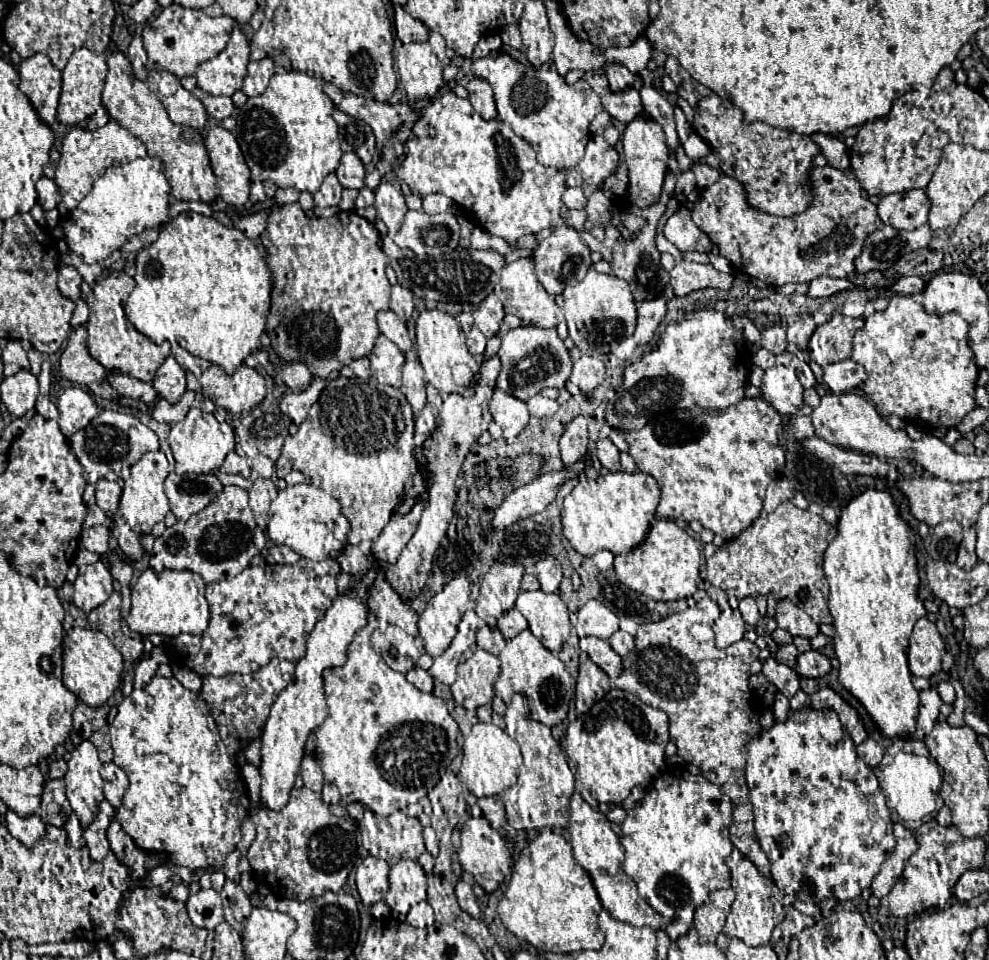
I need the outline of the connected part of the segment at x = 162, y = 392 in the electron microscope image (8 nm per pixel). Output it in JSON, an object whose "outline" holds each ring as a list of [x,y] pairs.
{"outline":[[[169,356],[161,364],[161,368],[157,370],[155,380],[153,380],[153,388],[169,404],[179,402],[181,396],[185,394],[185,372],[181,370],[181,366],[175,362],[173,356]]]}

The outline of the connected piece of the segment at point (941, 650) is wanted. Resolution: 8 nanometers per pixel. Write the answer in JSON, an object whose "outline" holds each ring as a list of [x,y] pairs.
{"outline":[[[927,618],[917,620],[909,638],[909,670],[913,676],[931,678],[941,670],[941,658],[946,654],[946,644],[935,623]]]}

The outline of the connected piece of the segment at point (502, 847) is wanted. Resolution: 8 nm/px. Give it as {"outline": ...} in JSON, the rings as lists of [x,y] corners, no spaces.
{"outline":[[[483,816],[469,818],[461,824],[461,846],[457,850],[457,856],[459,856],[461,868],[465,872],[469,872],[485,892],[495,892],[499,888],[499,884],[505,880],[505,872],[509,872],[509,864],[511,864],[511,850],[507,848],[501,834],[497,830],[493,830]]]}

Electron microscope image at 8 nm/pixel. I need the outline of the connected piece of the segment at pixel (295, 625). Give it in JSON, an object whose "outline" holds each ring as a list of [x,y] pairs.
{"outline":[[[299,558],[295,564],[275,564],[275,566],[247,566],[233,580],[209,582],[205,586],[205,598],[211,608],[211,620],[203,634],[181,634],[171,638],[173,650],[177,650],[177,662],[181,666],[195,670],[201,676],[227,676],[227,674],[251,674],[267,666],[273,658],[283,658],[289,662],[299,662],[305,656],[305,642],[313,626],[325,616],[325,602],[333,602],[339,592],[335,578],[341,572],[339,562],[333,558],[311,562]]]}

